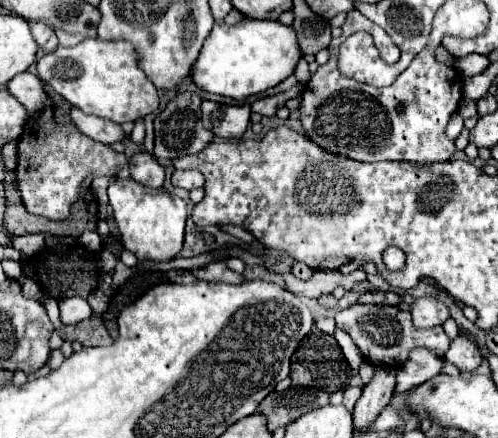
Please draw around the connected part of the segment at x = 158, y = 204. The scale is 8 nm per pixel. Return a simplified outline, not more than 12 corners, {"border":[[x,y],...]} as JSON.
{"border":[[126,178],[108,186],[124,250],[174,260],[186,202]]}

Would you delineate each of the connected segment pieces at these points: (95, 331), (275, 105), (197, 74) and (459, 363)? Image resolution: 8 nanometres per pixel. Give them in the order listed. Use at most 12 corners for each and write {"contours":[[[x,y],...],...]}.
{"contours":[[[96,316],[74,326],[60,326],[66,342],[110,346],[112,338]],[[304,86],[276,96],[260,98],[252,104],[252,112],[274,116],[288,98],[302,94]],[[278,20],[216,24],[194,62],[200,90],[244,100],[294,74]],[[462,334],[444,358],[460,372],[482,364],[480,350]]]}

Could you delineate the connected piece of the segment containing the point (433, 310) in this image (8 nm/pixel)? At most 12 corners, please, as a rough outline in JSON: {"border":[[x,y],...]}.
{"border":[[418,298],[412,320],[418,328],[442,326],[450,318],[438,298]]}

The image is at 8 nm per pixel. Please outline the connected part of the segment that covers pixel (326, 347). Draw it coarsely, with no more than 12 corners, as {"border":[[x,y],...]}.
{"border":[[312,330],[292,356],[292,386],[344,390],[352,370],[334,336]]}

